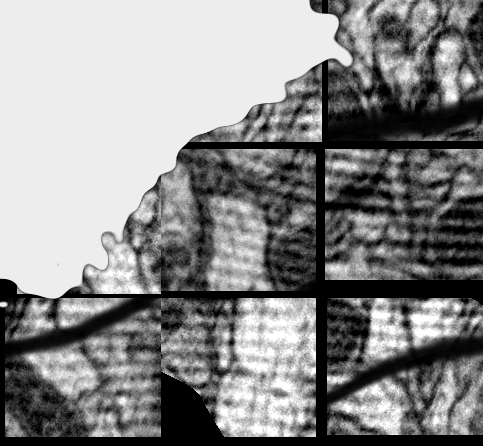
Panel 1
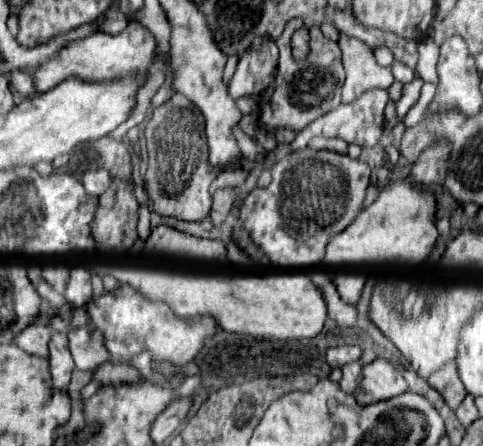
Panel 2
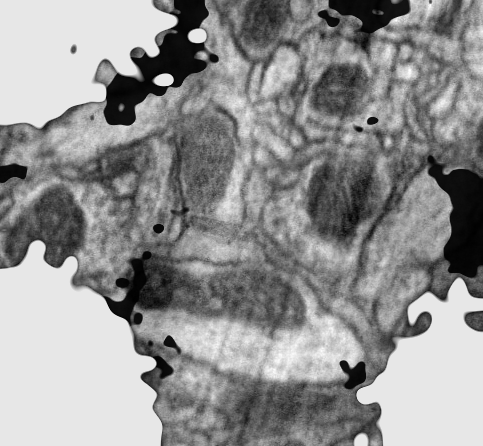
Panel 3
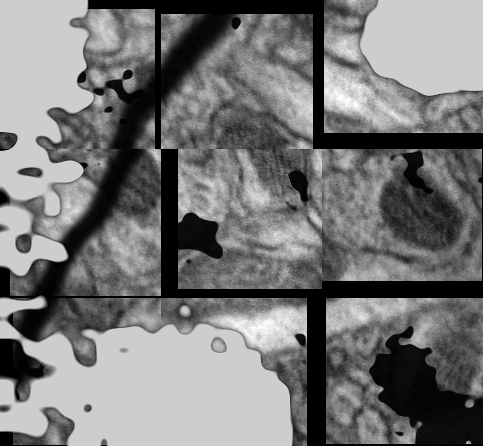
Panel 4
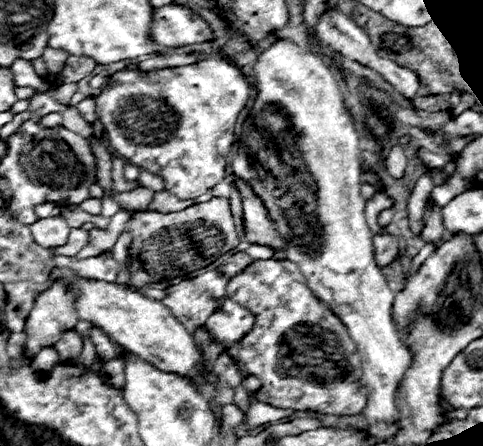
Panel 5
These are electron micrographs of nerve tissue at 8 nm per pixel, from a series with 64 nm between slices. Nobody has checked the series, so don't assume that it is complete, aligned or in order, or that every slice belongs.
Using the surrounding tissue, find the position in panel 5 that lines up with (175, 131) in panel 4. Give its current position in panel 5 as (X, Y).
(120, 208)

